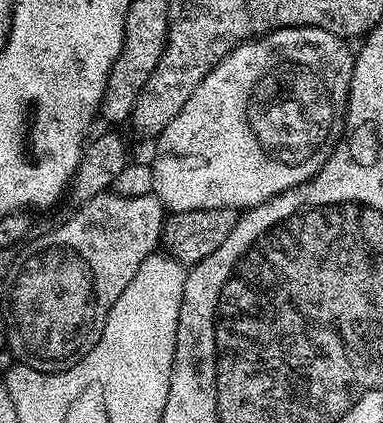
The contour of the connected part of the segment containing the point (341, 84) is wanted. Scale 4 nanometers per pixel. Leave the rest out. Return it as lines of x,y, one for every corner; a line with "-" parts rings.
288,26
284,30
273,31
263,37
257,38
243,43
238,46
232,53
221,62
212,72
208,74
200,82
196,88
196,92
192,92
192,96
188,96
188,101
184,103
184,108
180,108
180,112
176,112
174,119
168,124
168,128
164,128
164,132
158,135
156,139
156,145
158,147
154,150
154,162
150,166
152,172
152,180
154,181
154,187
152,193
163,207
167,211
179,214
180,212
192,212
193,210
211,210
212,208
232,208
234,210
241,211
243,208
249,208
252,206
259,206
262,202
267,202
269,198
275,198
277,194
282,194
286,190
290,190
293,186
299,186
302,182
306,182
312,175
318,171
319,166
323,162
328,160
328,156
334,150
335,146
318,146
316,148
316,142
314,140
306,140
306,132
300,132
300,120
286,120
288,116
244,116
244,104
246,102
246,96
250,92
250,88
256,84
262,84
264,76
268,76
274,68
284,68
288,66
288,62
296,62
296,50
300,50
302,46
306,46
306,64
312,66
312,70
316,68
320,74
322,74
322,80
328,82
328,86
332,90
336,90
336,96
340,94
350,94
350,81
352,80
352,72
354,71
354,54
352,50
349,50
347,43
338,35
328,32
327,30
321,30
318,26

